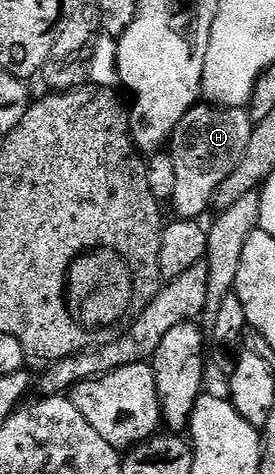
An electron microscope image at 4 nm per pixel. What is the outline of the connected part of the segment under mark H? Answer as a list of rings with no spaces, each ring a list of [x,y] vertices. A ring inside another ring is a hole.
[[[197,104],[188,110],[170,139],[174,172],[178,174],[178,184],[174,184],[174,196],[170,200],[170,206],[176,209],[176,218],[203,219],[203,214],[212,206],[212,197],[218,192],[222,180],[226,180],[226,176],[238,168],[250,144],[253,127],[254,123],[243,107]]]

